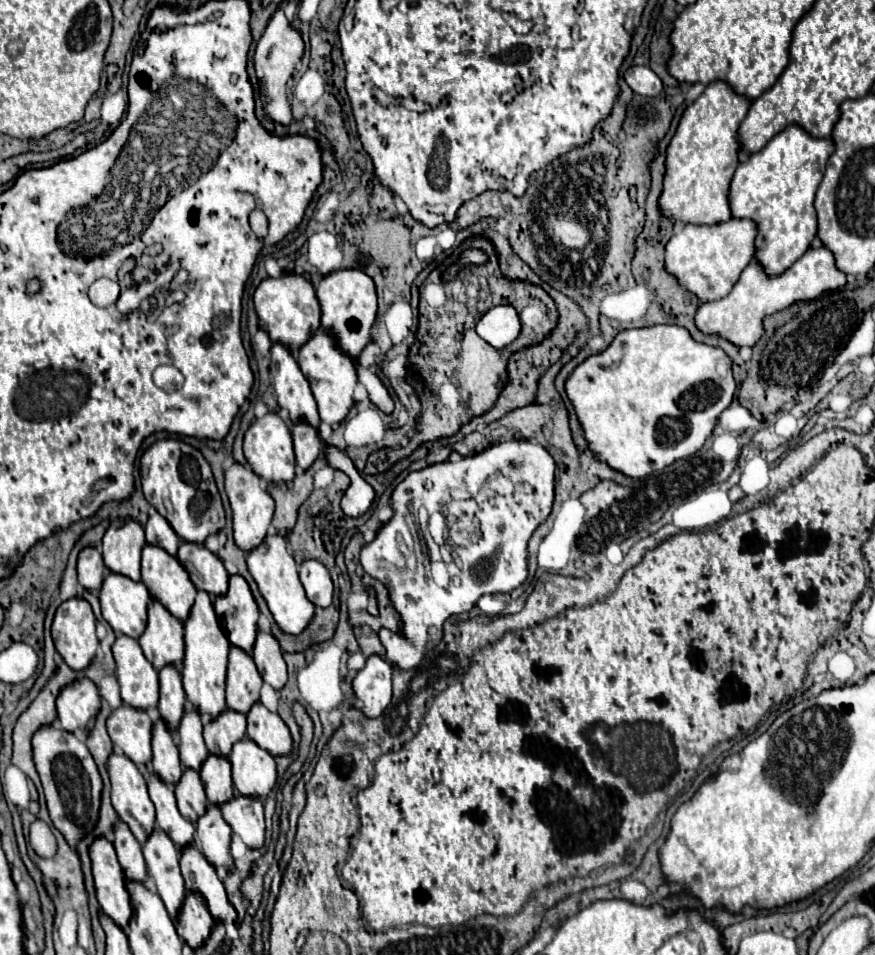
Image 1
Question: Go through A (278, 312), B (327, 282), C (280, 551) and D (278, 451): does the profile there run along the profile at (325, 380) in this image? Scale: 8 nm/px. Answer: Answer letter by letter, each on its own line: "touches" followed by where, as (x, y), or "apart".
A: touches (308, 339)
B: touches (336, 344)
C: apart
D: apart

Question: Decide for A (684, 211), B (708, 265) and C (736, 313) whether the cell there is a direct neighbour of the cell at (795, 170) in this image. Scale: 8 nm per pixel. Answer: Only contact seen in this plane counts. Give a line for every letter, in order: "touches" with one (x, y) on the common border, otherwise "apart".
A: touches (729, 186)
B: touches (755, 234)
C: touches (780, 273)

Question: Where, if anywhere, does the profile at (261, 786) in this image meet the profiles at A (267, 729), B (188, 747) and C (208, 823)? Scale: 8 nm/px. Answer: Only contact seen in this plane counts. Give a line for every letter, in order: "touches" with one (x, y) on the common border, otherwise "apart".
A: touches (259, 746)
B: apart
C: apart

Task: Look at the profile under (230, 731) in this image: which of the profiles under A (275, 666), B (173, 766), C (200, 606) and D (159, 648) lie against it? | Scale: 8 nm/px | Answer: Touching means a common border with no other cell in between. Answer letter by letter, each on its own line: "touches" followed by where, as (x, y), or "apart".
A: apart
B: apart
C: touches (219, 713)
D: apart

